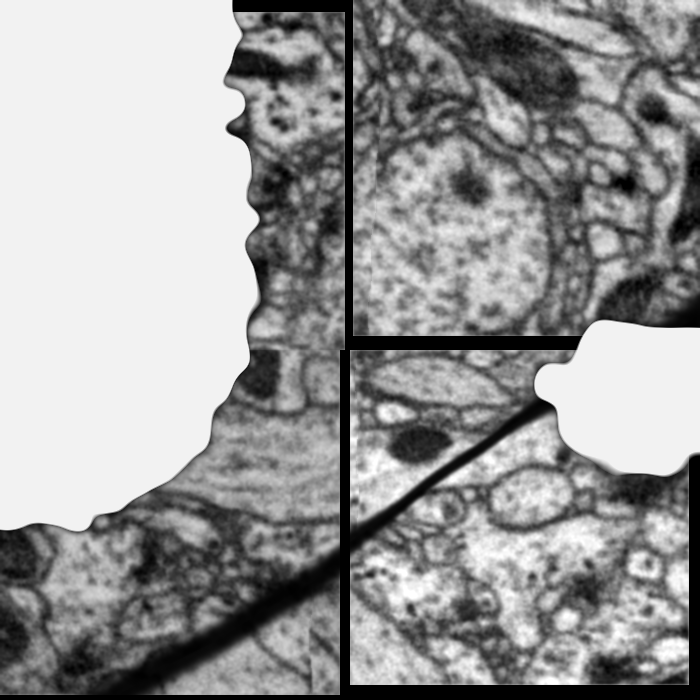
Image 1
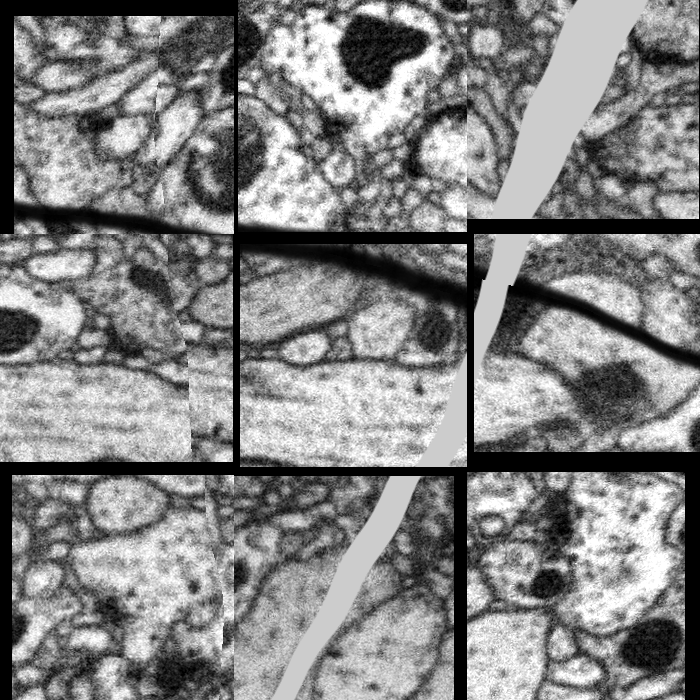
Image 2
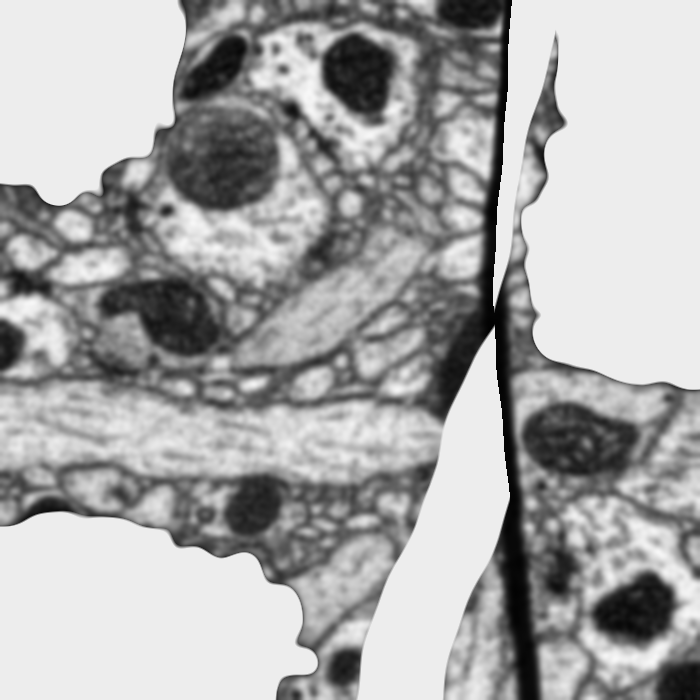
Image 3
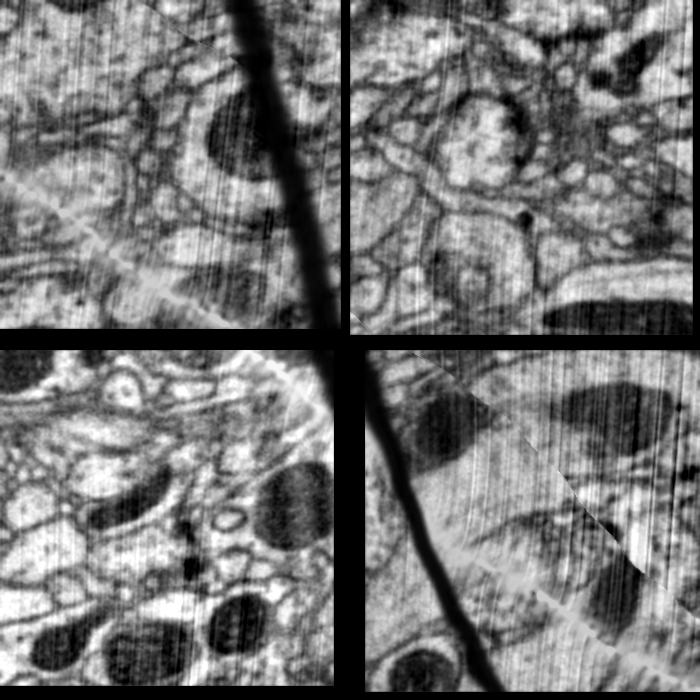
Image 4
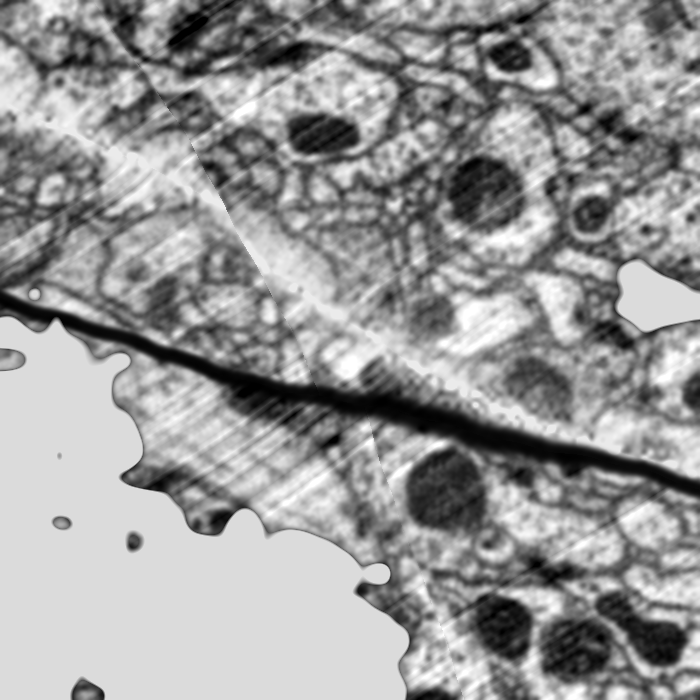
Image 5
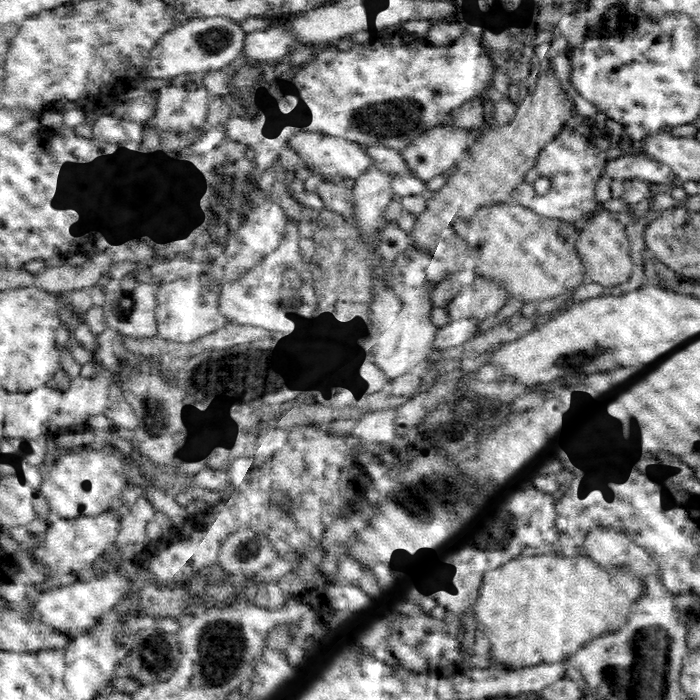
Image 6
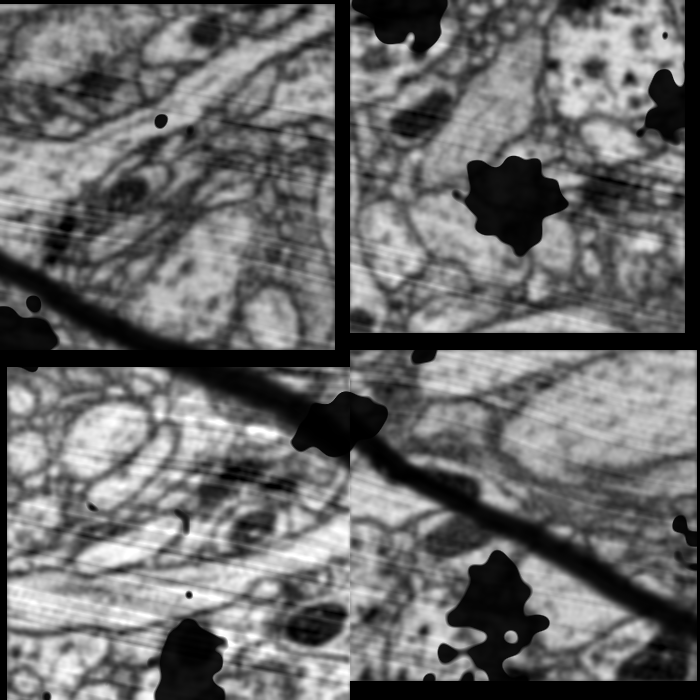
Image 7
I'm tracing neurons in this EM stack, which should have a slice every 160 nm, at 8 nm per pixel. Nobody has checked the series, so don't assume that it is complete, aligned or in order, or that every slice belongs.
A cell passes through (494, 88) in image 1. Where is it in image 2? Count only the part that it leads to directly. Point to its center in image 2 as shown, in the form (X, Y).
(177, 123)

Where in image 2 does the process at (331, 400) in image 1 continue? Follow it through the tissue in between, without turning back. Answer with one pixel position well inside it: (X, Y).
(377, 331)

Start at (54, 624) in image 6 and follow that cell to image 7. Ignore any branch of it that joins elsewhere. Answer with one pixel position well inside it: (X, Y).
(128, 549)

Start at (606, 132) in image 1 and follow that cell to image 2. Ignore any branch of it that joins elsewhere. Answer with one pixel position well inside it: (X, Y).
(124, 136)

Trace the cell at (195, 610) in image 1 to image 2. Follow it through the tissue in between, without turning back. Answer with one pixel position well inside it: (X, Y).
(471, 595)

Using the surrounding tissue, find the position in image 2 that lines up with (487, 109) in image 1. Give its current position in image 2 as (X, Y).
(212, 98)

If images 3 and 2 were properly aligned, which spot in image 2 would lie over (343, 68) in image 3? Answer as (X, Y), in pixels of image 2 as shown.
(347, 57)

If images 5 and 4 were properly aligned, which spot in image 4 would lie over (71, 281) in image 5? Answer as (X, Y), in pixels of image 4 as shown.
(554, 257)

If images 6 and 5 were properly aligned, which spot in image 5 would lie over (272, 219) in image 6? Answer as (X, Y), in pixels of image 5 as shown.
(441, 233)

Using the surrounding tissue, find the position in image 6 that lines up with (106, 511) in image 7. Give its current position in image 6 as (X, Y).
(89, 546)

